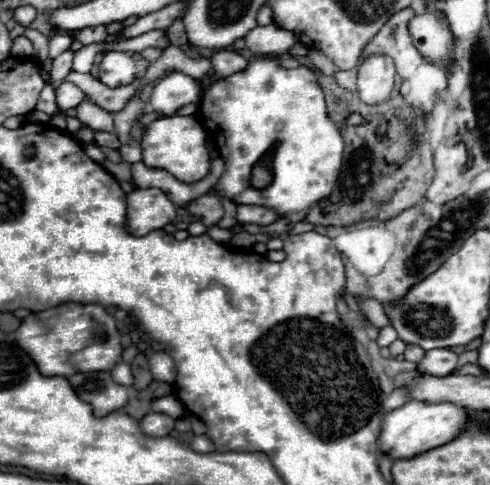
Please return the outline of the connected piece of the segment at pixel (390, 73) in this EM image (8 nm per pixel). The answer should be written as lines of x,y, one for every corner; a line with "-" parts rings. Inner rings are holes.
373,54
359,64
357,90
365,104
379,104
395,88
395,64
391,56

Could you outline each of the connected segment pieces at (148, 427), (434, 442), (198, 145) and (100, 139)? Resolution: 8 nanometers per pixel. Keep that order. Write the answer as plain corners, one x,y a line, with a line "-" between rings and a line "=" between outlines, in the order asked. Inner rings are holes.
149,412
147,416
141,418
141,432
145,432
145,436
155,436
155,438
161,438
161,436
167,436
173,432
173,424
175,420
167,414
157,414
157,412
=
407,402
385,416
383,430
379,434
379,452
387,454
391,460
415,458
431,448
451,442
465,428
467,412
455,404
427,404
427,402
=
165,116
147,126
141,140
143,162
151,168
165,168
177,180
185,184
195,184
209,174
211,158
205,146
205,128
193,116
=
95,132
95,142
101,148
113,148
113,150
117,150
121,146
117,134
111,134
111,132

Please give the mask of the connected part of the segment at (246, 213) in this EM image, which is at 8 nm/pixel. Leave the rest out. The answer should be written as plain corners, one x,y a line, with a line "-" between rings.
237,206
237,222
239,224
271,224
275,222
279,216
263,206

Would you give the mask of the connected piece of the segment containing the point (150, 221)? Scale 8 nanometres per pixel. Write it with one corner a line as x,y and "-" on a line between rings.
137,188
127,194
127,228
133,236
145,236
175,220
175,204
159,188

